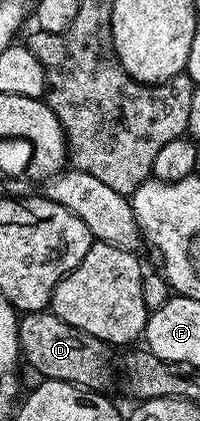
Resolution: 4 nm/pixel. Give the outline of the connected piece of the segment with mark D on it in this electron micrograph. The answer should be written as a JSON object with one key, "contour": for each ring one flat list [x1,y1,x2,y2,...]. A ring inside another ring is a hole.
{"contour":[[49,311,22,313,18,327,21,356,39,373,37,375,39,378,48,381,67,381,73,385,80,385,83,389,102,391,107,388,105,385,113,379,114,373,116,377,116,357,114,361,113,355,110,354,113,353,111,346,107,345,105,341,96,339,92,335,64,323,64,319,60,319,54,313]]}

